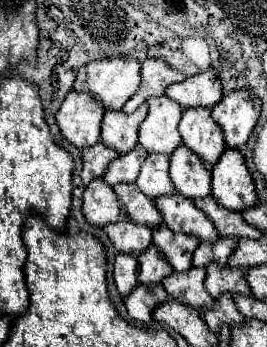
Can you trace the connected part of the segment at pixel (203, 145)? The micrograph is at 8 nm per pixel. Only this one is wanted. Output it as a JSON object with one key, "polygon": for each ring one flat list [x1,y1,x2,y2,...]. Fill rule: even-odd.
{"polygon":[[192,107,192,111,182,113,180,135,188,149,200,155,208,167,212,167,224,151,224,135,216,123,212,123,212,111,208,107]]}

